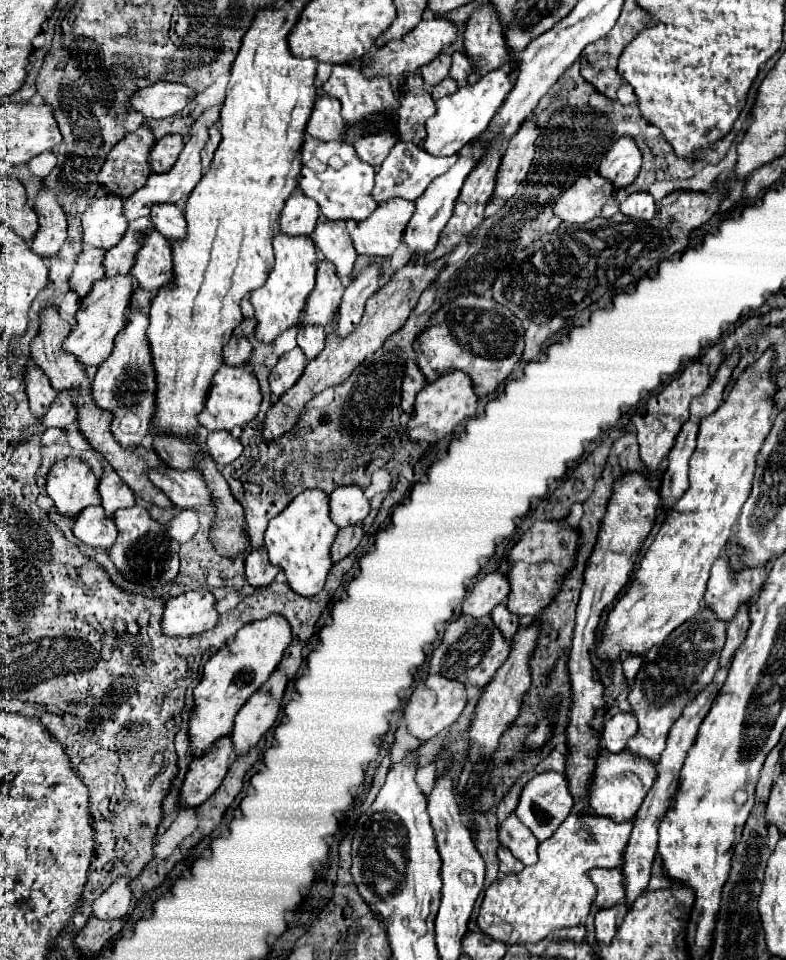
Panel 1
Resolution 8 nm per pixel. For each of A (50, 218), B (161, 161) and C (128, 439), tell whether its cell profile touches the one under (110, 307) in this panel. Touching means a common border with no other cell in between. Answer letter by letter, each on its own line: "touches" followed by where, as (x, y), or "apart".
A: apart
B: apart
C: touches (115, 337)

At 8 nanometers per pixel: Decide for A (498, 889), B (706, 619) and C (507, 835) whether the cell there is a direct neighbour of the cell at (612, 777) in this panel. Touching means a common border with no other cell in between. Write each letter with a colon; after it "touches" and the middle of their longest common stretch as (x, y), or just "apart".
A: touches (612, 819)
B: touches (640, 756)
C: apart

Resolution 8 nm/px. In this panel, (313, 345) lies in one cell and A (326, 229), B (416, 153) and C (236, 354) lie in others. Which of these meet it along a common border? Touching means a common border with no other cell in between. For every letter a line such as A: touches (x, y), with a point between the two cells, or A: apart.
A: apart
B: apart
C: apart

